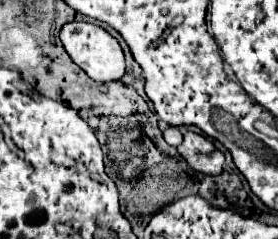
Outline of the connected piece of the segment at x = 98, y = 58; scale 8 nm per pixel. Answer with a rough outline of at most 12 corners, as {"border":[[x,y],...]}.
{"border":[[95,23],[61,27],[65,51],[91,79],[117,81],[123,49]]}

